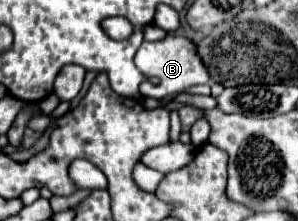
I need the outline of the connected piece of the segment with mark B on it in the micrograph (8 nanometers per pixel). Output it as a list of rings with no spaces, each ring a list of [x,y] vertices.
[[[168,33],[160,41],[144,41],[134,55],[134,63],[146,77],[140,85],[140,93],[144,97],[174,99],[178,93],[186,91],[188,87],[210,83],[210,73],[202,61],[202,57],[198,55],[198,45],[182,35]]]

